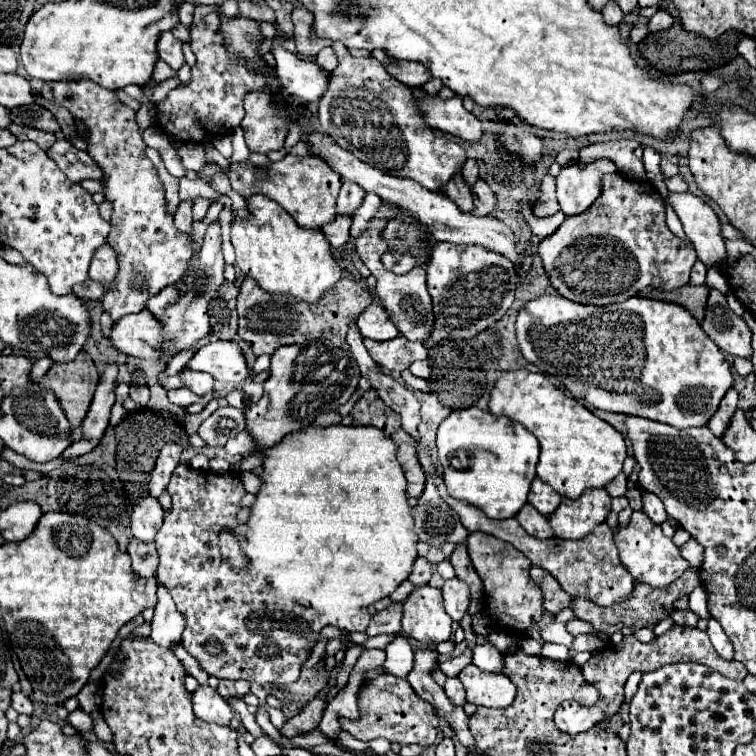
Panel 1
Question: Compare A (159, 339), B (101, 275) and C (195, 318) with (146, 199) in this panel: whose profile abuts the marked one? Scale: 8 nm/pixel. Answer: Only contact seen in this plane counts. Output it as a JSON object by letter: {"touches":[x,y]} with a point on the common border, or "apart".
{"A":{"touches":[129,313]},"B":{"touches":[116,260]},"C":{"touches":[171,284]}}

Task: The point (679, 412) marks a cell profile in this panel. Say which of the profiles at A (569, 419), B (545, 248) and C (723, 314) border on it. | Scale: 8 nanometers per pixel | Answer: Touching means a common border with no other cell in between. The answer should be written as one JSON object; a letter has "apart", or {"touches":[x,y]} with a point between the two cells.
{"A":{"touches":[544,374]},"B":{"touches":[594,304]},"C":{"touches":[710,338]}}

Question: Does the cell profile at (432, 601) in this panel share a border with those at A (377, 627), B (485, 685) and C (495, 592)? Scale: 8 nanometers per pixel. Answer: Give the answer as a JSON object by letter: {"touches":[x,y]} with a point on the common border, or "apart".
{"A":{"touches":[401,616]},"B":"apart","C":"apart"}

